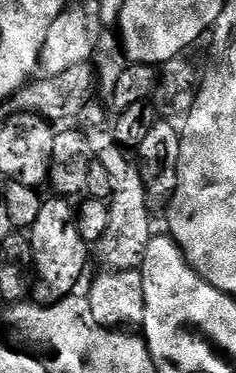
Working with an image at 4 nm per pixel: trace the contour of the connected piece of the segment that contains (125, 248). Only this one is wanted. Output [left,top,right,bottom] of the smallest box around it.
[88,130,154,271]

